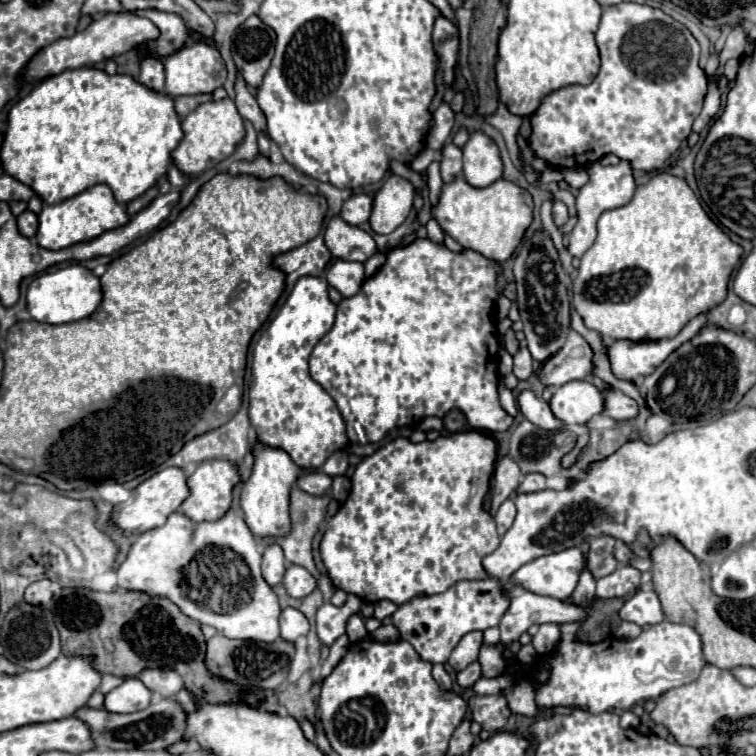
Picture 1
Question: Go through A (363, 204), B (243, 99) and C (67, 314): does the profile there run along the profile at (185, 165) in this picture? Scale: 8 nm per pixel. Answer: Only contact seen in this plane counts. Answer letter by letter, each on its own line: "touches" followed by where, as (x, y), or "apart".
A: apart
B: touches (238, 110)
C: apart

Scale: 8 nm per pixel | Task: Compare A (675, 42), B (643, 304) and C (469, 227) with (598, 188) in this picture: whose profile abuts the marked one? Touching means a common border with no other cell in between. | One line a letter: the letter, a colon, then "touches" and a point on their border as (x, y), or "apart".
A: touches (629, 162)
B: touches (600, 216)
C: apart

